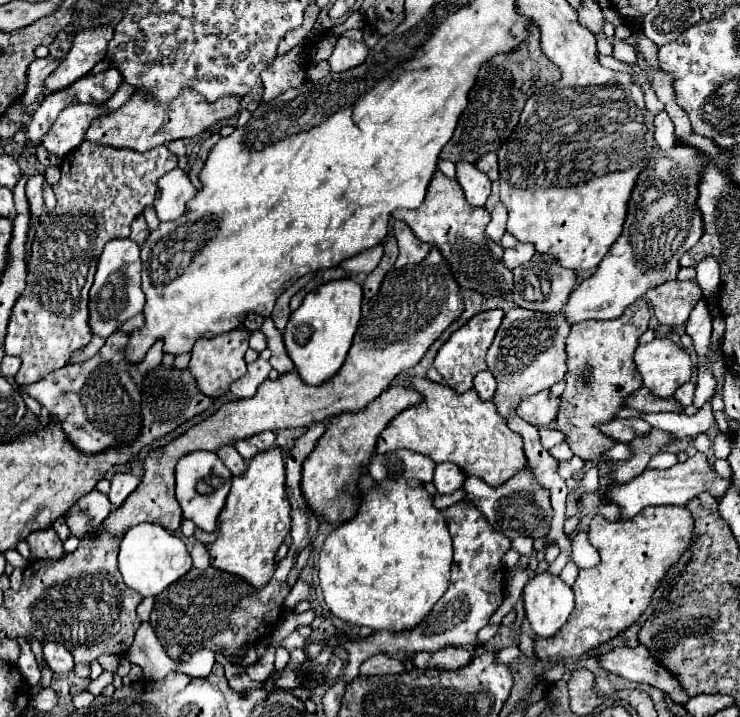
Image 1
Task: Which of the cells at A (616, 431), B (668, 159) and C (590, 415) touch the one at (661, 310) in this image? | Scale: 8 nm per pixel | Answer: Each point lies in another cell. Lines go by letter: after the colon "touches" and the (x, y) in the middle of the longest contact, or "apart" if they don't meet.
A: apart
B: touches (660, 285)
C: touches (648, 304)

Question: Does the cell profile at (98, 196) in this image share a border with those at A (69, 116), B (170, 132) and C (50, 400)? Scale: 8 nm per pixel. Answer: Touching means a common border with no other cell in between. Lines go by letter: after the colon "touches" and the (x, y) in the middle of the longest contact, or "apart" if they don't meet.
A: touches (73, 149)
B: touches (122, 147)
C: touches (45, 376)

